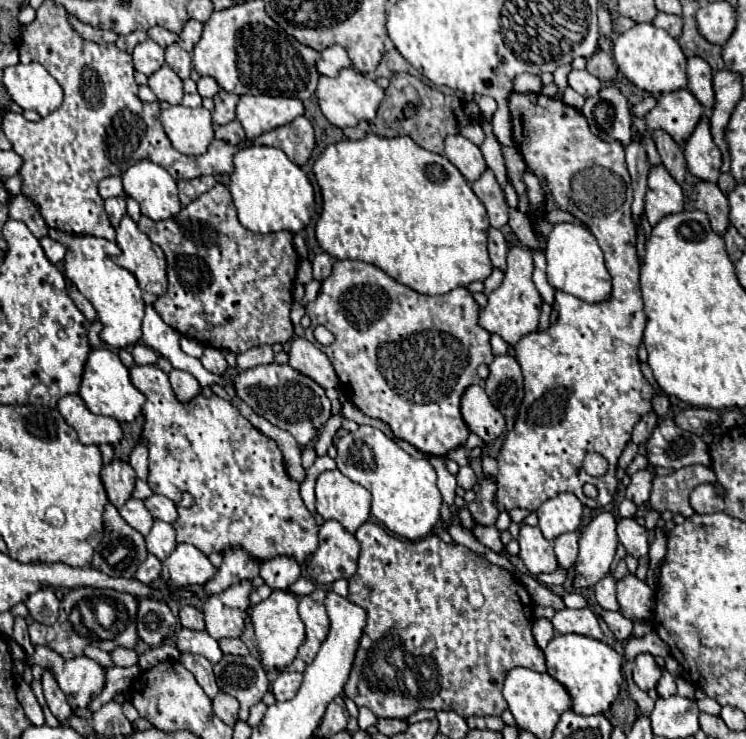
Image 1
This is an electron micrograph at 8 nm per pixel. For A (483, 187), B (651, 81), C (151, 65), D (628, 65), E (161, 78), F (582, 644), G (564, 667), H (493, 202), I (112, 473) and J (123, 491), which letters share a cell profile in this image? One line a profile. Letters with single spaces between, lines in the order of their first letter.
A H
B D
C
E
F G
I J

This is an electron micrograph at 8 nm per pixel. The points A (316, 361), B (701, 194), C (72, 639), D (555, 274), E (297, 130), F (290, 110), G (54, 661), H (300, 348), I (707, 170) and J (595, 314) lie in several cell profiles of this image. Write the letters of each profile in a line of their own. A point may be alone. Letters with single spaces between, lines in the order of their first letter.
A H
B
C
D
E
F
G
I
J

